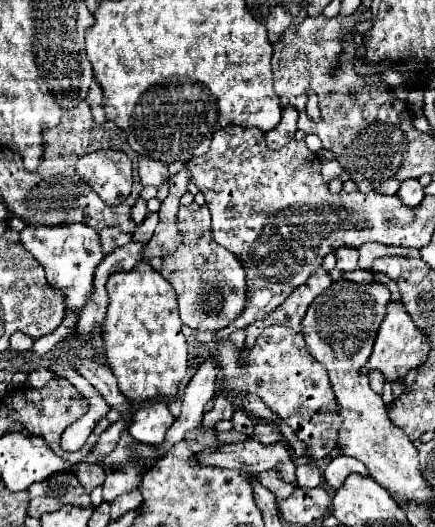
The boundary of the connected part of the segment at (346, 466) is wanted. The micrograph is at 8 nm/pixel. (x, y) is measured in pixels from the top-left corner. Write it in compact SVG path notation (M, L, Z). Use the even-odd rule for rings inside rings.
M338 455L330 461L330 465L326 467L324 471L324 479L326 479L326 485L336 491L344 485L346 477L352 475L352 473L360 473L360 475L368 475L368 469L366 465L362 465L362 461L354 459L354 457L346 457L346 455Z

